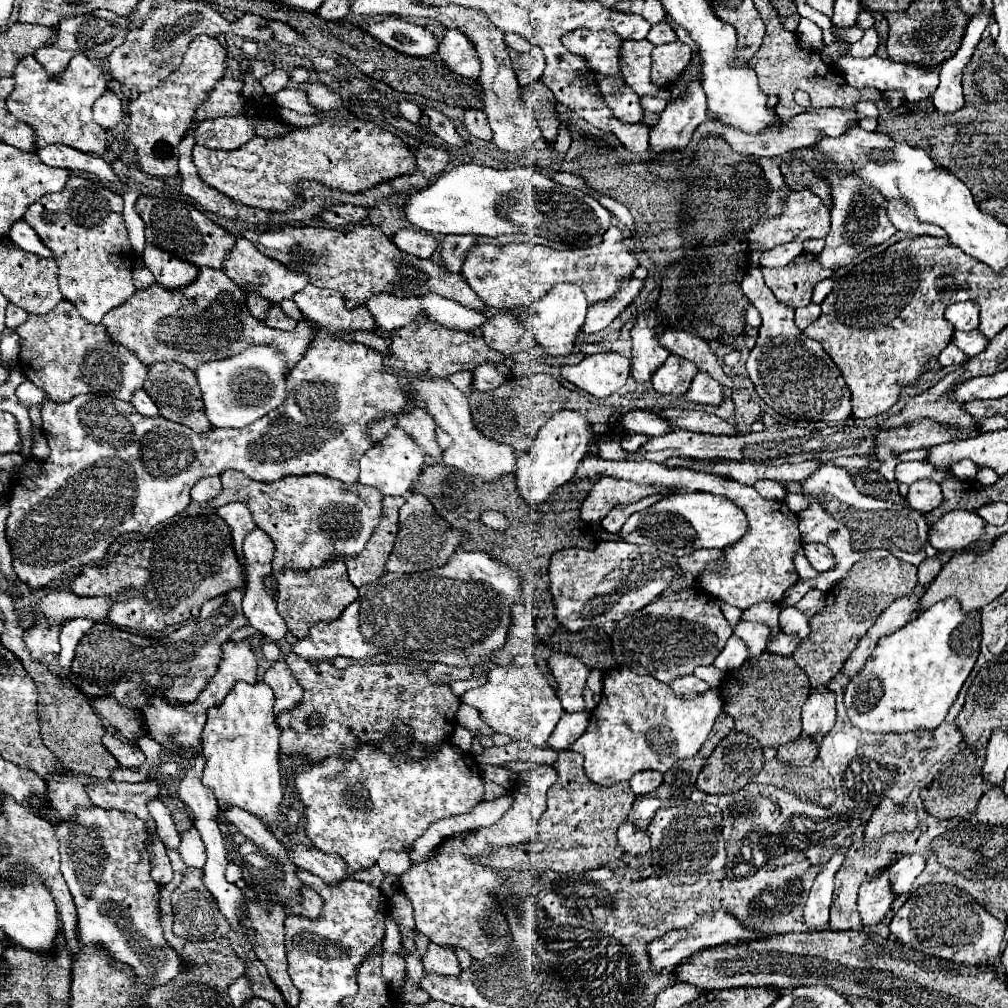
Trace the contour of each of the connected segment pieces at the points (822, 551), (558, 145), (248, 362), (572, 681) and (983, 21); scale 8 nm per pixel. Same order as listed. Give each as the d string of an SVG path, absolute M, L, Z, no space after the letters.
M808 543L808 545L804 547L804 551L806 551L806 557L810 559L812 567L814 567L818 573L830 571L830 569L836 567L834 555L832 555L832 551L830 551L826 545L822 545L822 543Z
M562 122L559 128L559 134L552 147L560 154L564 155L570 147L572 137L567 129L567 124Z
M250 345L238 355L206 361L196 367L202 389L204 411L214 427L248 427L286 401L286 377L290 373L286 357L274 345Z
M552 653L548 659L548 667L552 677L556 679L556 697L560 699L564 711L586 711L586 703L582 699L582 691L586 687L586 679L590 675L590 669L580 663L578 659L562 653Z
M982 13L982 17L972 19L964 31L964 37L962 37L962 43L960 43L956 55L950 61L942 63L940 85L938 85L936 93L932 95L932 103L938 113L952 113L964 105L962 71L970 63L970 59L972 59L970 55L974 55L976 43L980 41L988 23L990 23L988 13Z

